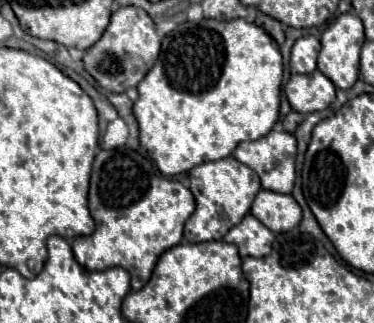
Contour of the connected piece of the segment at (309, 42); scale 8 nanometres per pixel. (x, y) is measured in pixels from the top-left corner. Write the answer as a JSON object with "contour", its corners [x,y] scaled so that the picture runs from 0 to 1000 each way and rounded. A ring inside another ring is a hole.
{"contour":[[[834,108],[802,115],[775,170],[775,214],[781,226],[834,226],[845,214],[845,176],[856,158],[856,127]]]}

